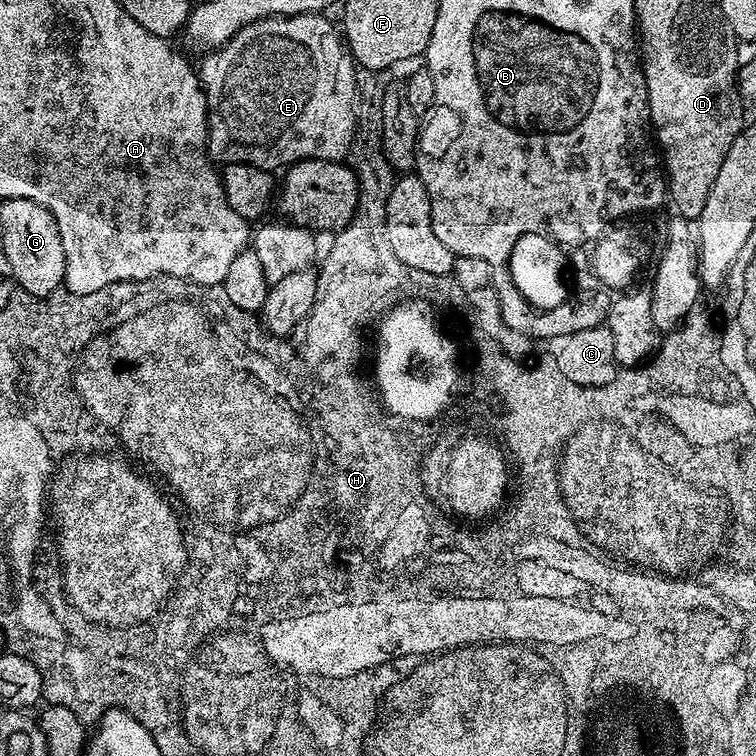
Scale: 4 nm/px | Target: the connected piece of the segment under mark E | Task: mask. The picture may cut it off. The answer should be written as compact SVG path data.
M307 12L297 16L266 16L247 24L234 38L225 42L224 47L215 54L208 54L204 65L199 65L198 75L204 86L204 97L208 100L208 155L221 165L249 164L265 170L287 169L289 164L299 160L339 160L349 155L358 131L358 65L349 52L341 33L327 20L327 15Z

